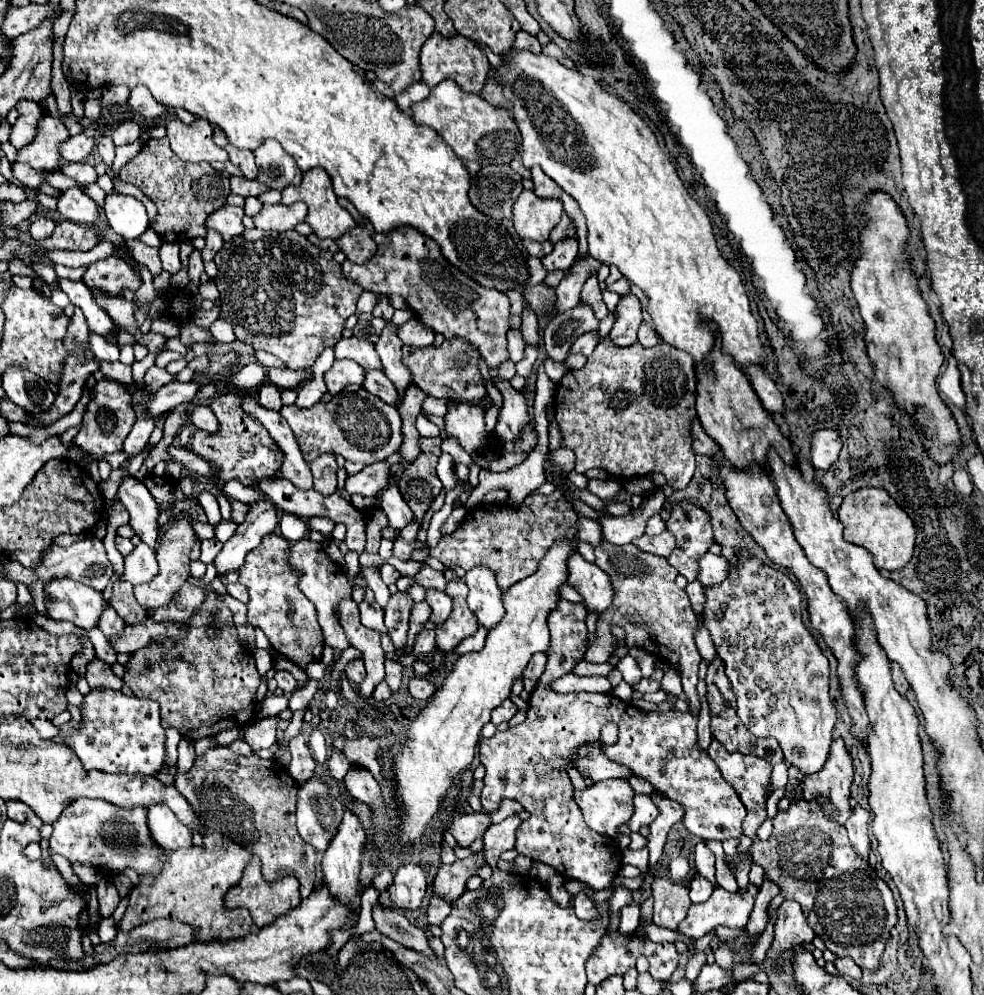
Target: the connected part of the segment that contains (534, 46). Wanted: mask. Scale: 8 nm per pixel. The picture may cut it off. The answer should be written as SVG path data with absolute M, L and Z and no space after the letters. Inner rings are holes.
M519 31L519 33L517 33L517 39L515 39L513 49L515 49L515 51L531 51L531 53L535 53L535 55L541 53L539 41L537 41L533 35L525 33L525 31Z

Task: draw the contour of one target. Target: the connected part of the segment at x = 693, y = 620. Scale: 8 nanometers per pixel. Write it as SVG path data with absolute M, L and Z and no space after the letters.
M601 541L601 545L595 549L595 565L603 569L613 587L613 605L601 613L601 619L597 621L597 635L595 641L589 645L585 661L589 663L601 663L603 649L607 649L607 631L609 623L621 625L627 631L627 645L639 645L641 649L647 649L649 653L655 653L659 659L667 661L671 667L675 667L681 673L683 691L689 698L689 710L698 714L700 701L697 694L697 667L701 661L701 655L693 641L693 631L699 625L699 619L695 617L689 597L683 589L675 585L675 569L667 563L665 557L651 557L651 553L643 553L639 549L633 549L633 543L617 547L607 541Z

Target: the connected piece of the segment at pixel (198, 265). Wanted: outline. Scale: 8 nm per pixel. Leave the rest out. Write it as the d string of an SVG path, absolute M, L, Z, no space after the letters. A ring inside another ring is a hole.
M197 249L191 253L187 269L189 269L189 279L191 279L193 283L195 283L195 281L199 281L199 275L203 273L203 259L201 259L201 253L199 253Z

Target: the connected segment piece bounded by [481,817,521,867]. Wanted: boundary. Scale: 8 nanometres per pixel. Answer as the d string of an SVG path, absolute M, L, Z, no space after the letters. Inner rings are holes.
M507 817L497 825L491 825L483 835L483 861L491 867L497 865L499 855L515 847L515 829L519 827L519 817Z

